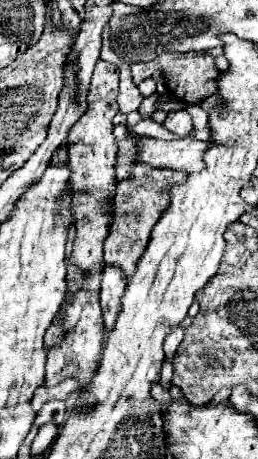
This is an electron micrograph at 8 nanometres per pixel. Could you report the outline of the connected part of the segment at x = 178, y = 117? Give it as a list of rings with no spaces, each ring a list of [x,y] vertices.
[[[185,109],[177,111],[167,111],[167,119],[163,121],[163,127],[169,129],[175,135],[189,135],[193,125],[191,125],[191,115]]]

